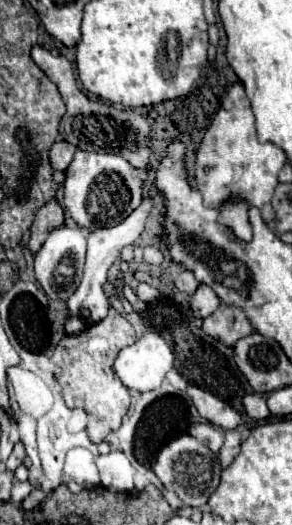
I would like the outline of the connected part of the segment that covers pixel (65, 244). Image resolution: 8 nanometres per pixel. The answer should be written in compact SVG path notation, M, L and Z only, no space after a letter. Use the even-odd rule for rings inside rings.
M65 226L65 228L55 228L49 234L43 248L35 256L35 278L43 286L43 290L49 298L63 298L63 296L67 298L75 290L77 282L83 276L85 246L87 246L87 240L85 240L85 234L81 228L67 228ZM67 256L75 260L75 264L73 264L75 280L65 290L55 290L53 288L53 270Z

